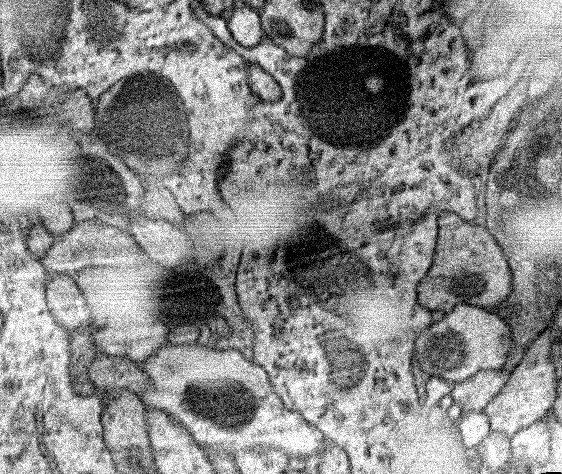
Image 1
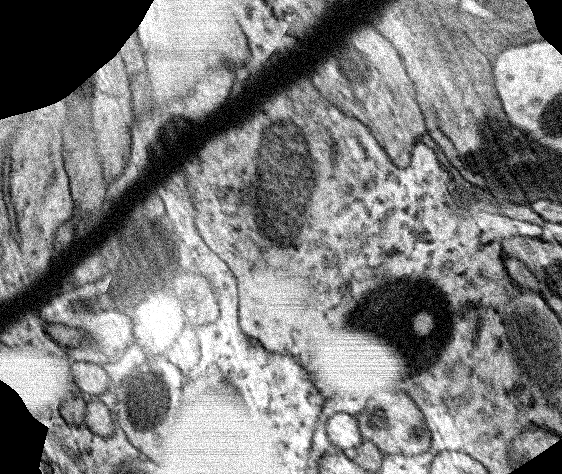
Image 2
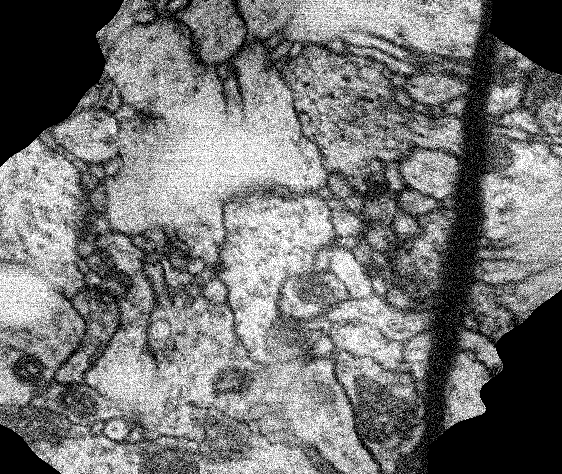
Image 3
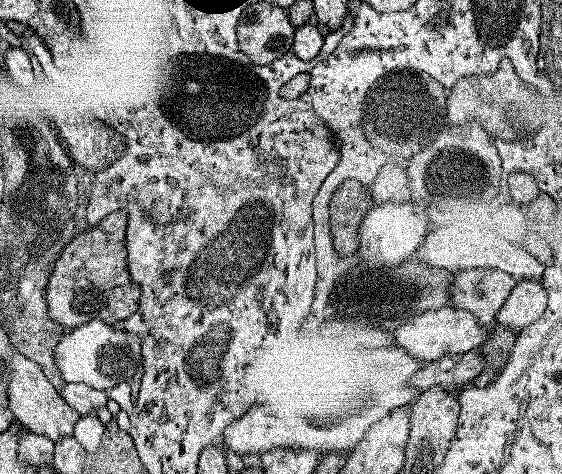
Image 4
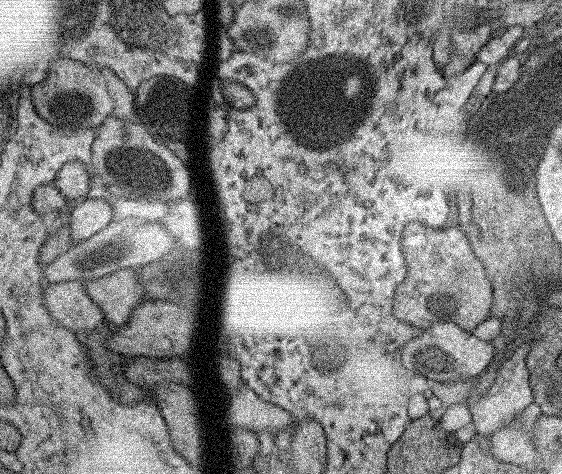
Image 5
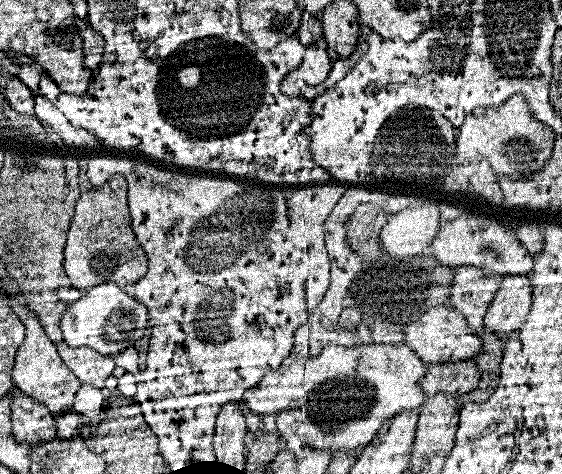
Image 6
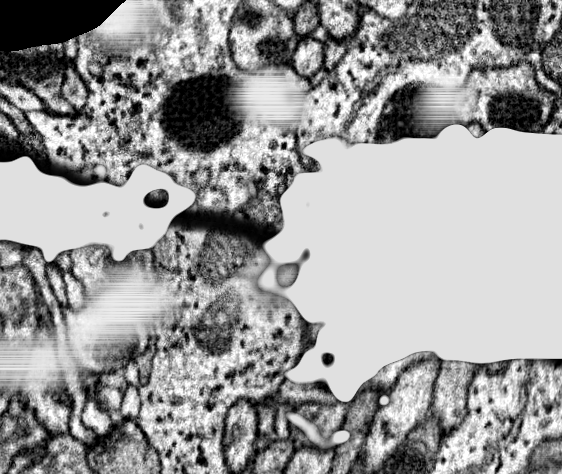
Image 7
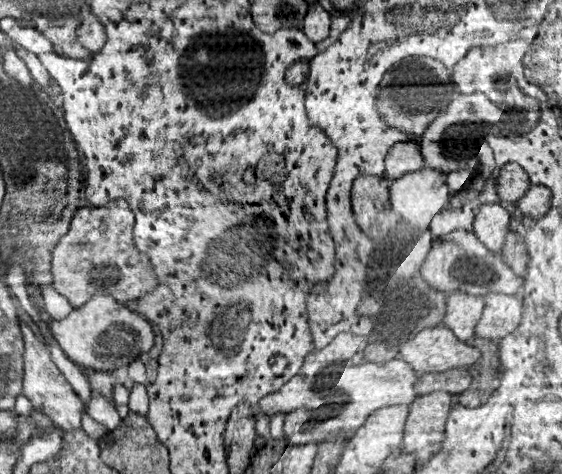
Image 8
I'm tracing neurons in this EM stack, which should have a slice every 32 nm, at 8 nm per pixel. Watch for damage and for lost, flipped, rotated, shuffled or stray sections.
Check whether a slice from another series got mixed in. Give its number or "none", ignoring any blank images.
3

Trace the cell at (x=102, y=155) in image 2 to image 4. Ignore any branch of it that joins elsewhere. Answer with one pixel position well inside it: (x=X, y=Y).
(x=369, y=468)

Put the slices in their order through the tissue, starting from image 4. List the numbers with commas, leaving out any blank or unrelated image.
4, 1, 6, 2, 5, 8, 7

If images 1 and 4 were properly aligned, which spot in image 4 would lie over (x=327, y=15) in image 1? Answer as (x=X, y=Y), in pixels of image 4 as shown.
(x=232, y=28)

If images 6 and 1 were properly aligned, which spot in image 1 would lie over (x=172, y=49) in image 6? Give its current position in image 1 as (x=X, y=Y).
(x=392, y=54)

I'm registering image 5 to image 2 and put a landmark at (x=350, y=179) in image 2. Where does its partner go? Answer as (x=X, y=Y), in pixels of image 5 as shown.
(x=354, y=252)

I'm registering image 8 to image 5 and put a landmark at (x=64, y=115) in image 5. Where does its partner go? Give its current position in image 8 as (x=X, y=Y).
(x=513, y=125)

